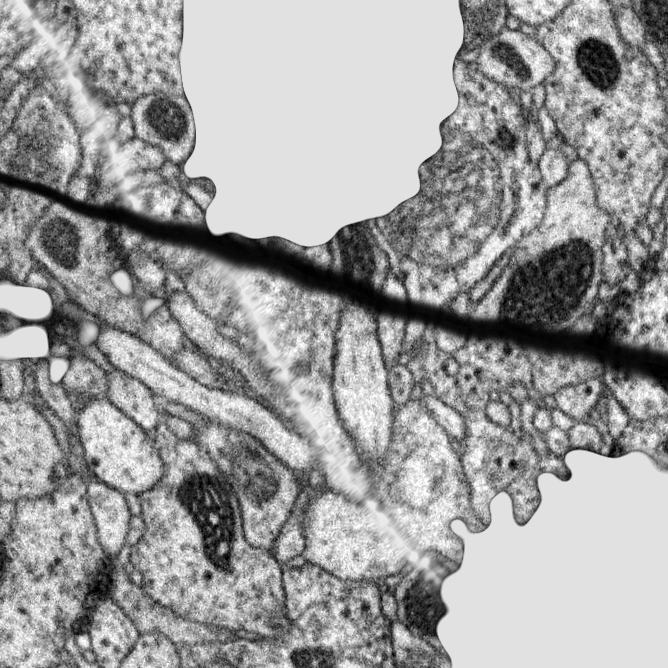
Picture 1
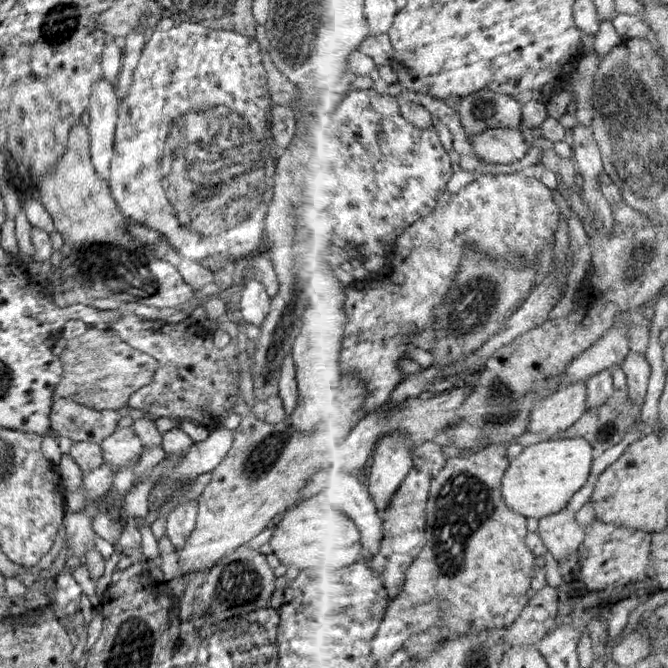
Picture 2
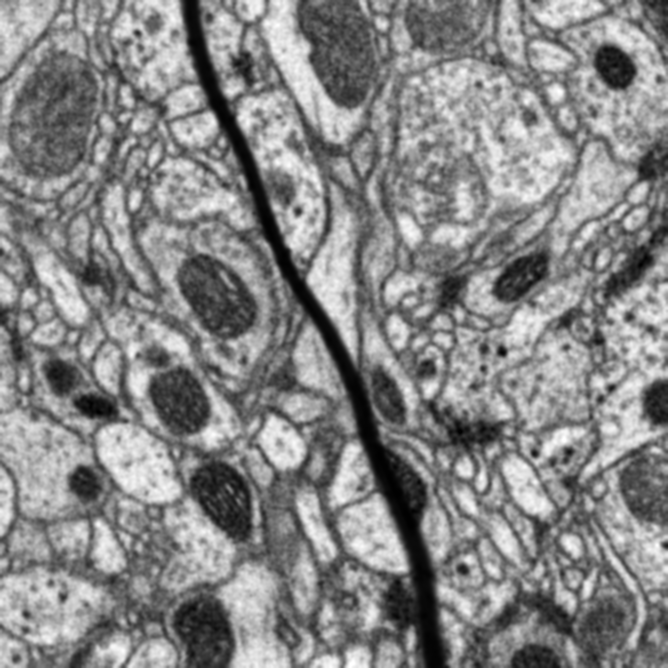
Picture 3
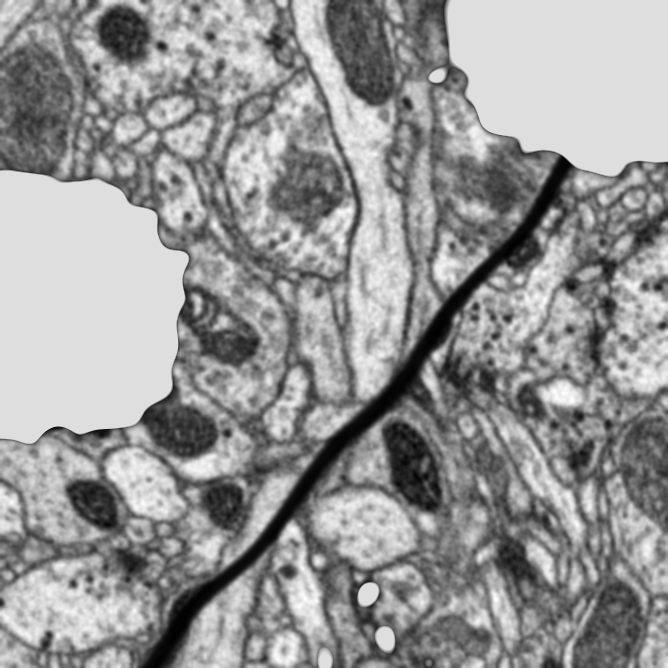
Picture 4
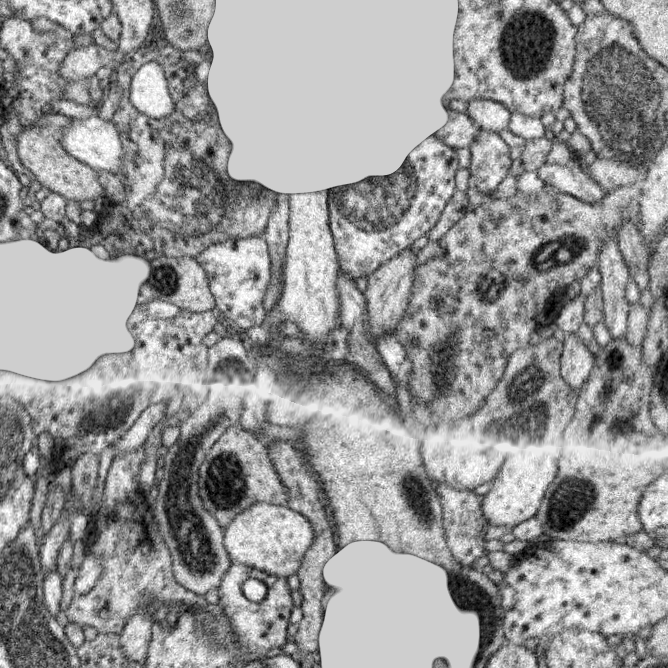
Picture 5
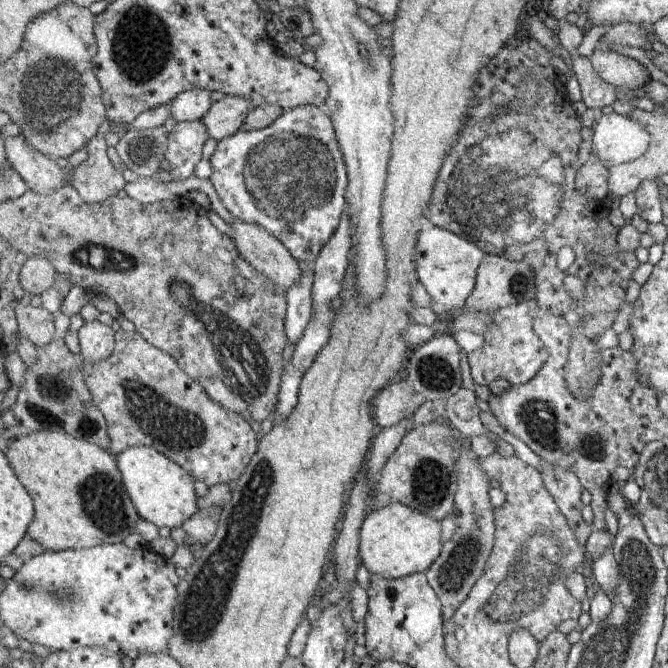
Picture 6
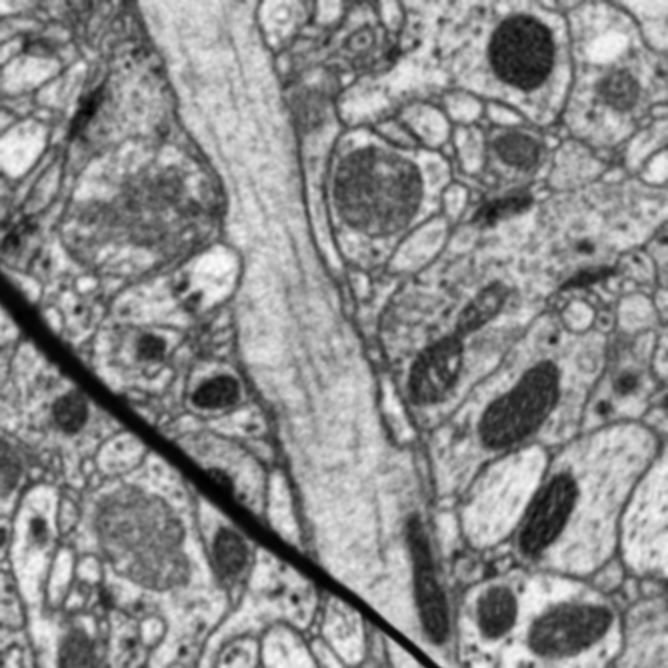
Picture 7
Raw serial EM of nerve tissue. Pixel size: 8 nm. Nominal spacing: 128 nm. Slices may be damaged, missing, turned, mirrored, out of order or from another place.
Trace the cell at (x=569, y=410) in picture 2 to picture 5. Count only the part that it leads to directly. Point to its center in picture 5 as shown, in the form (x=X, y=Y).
(x=575, y=364)

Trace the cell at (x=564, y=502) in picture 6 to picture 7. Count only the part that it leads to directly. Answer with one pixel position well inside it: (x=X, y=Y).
(x=123, y=451)

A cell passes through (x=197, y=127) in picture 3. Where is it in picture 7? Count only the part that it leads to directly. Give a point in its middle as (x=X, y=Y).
(x=430, y=129)

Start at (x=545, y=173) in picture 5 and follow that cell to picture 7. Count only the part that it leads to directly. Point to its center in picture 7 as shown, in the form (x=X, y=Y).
(x=574, y=169)

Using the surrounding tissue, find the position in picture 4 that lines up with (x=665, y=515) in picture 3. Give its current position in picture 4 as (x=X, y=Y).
(x=667, y=503)

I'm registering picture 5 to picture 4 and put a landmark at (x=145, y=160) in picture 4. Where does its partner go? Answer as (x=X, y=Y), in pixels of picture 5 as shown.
(x=522, y=153)

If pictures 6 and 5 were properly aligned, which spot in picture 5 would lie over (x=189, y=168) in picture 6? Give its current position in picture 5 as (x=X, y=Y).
(x=475, y=171)

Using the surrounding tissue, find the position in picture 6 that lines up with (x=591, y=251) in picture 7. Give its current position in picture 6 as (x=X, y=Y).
(x=79, y=265)

